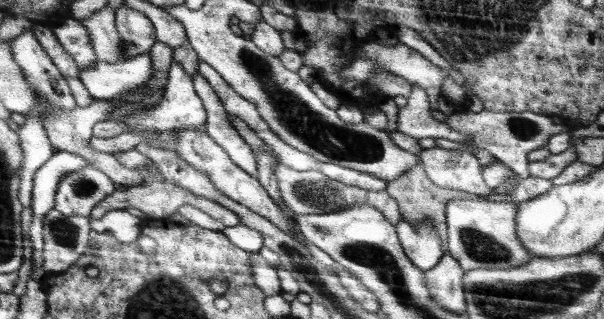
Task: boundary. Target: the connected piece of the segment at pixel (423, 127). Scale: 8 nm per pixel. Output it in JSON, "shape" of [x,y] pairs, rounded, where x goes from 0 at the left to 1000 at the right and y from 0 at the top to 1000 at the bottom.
{"shape":[[[682,263],[675,323],[659,351],[661,414],[684,433],[740,433],[753,445],[776,445],[780,433],[714,364],[715,332],[709,295],[690,263]]]}

